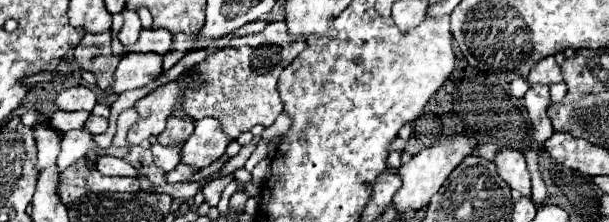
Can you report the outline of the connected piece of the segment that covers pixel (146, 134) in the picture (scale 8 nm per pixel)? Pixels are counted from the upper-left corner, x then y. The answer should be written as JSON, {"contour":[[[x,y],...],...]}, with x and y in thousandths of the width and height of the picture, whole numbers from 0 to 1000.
{"contour":[[[282,360],[246,414],[233,450],[227,450],[220,477],[230,505],[230,541],[213,577],[210,640],[230,649],[233,631],[263,604],[273,568],[276,523],[296,459],[299,459],[299,396],[292,360]]]}

